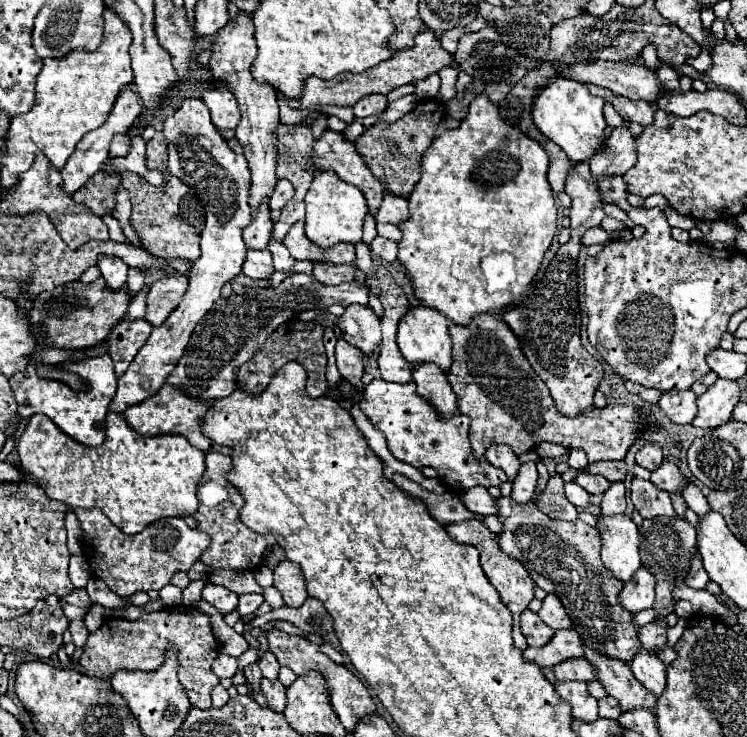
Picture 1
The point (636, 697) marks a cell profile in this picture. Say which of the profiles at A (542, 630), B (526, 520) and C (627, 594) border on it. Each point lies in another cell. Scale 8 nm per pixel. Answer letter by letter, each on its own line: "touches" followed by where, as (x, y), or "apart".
A: apart
B: touches (605, 653)
C: apart

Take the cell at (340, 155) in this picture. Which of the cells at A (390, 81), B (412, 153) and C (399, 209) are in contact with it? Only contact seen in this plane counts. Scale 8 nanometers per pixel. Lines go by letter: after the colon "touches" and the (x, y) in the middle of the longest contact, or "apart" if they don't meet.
A: apart
B: touches (369, 167)
C: touches (380, 204)

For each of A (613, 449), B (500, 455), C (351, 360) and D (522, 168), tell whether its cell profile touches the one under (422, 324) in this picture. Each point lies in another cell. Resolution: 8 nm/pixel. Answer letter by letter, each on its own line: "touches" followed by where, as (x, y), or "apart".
A: touches (451, 347)
B: apart
C: apart
D: touches (438, 311)

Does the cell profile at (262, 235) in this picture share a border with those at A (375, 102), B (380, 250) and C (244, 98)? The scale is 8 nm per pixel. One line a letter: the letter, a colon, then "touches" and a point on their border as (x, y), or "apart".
A: apart
B: apart
C: touches (260, 204)

